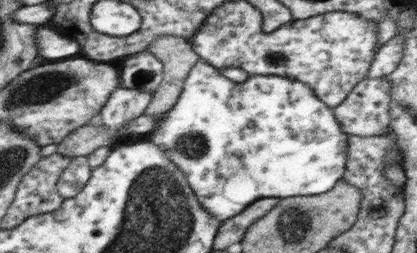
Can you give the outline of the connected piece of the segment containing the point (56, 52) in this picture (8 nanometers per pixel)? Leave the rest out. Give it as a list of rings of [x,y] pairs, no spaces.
[[[40,25],[36,29],[37,53],[42,59],[56,62],[80,55],[79,44],[74,39],[59,35],[54,29]]]

